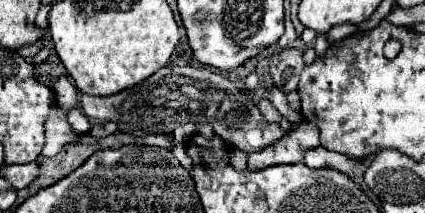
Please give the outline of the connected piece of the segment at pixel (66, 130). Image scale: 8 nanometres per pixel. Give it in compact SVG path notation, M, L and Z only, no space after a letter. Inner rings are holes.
M53 105L51 115L45 123L45 137L47 141L41 151L41 155L45 157L55 157L67 143L75 143L79 139L79 135L75 135L73 127L67 123L67 117L57 105Z

